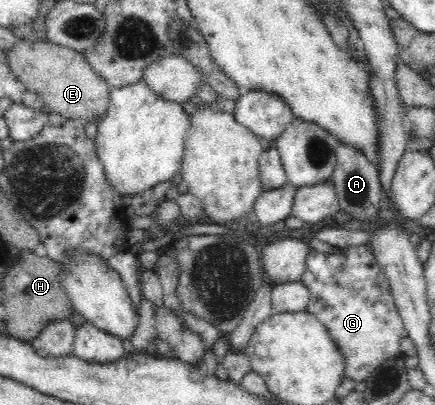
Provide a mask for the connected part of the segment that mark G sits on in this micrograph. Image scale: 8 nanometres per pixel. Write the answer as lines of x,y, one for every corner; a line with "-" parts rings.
368,244
345,247
335,253
311,249
301,282
310,290
307,312
328,329
346,359
345,377
364,382
388,359
402,356
401,340
408,333
398,311
390,282

